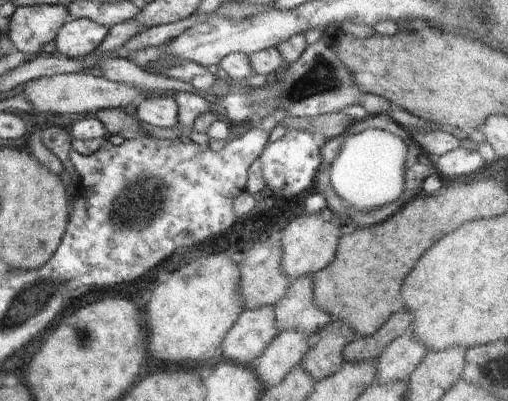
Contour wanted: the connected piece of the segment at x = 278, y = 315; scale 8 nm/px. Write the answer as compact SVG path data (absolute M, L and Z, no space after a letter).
M307 273L290 282L283 299L275 304L275 321L279 332L299 329L310 336L337 319L317 307L313 273Z

